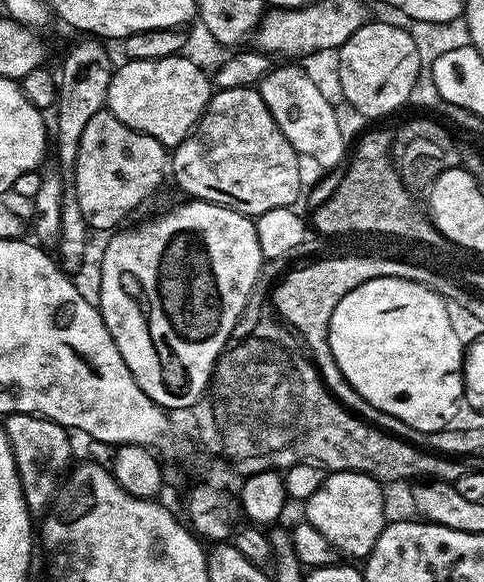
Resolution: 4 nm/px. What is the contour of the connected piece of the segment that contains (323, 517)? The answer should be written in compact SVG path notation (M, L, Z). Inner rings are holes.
M334 470L326 473L320 488L304 503L304 521L309 522L342 555L364 560L375 548L375 540L387 525L382 483L358 470ZM345 553L345 554L344 554Z

